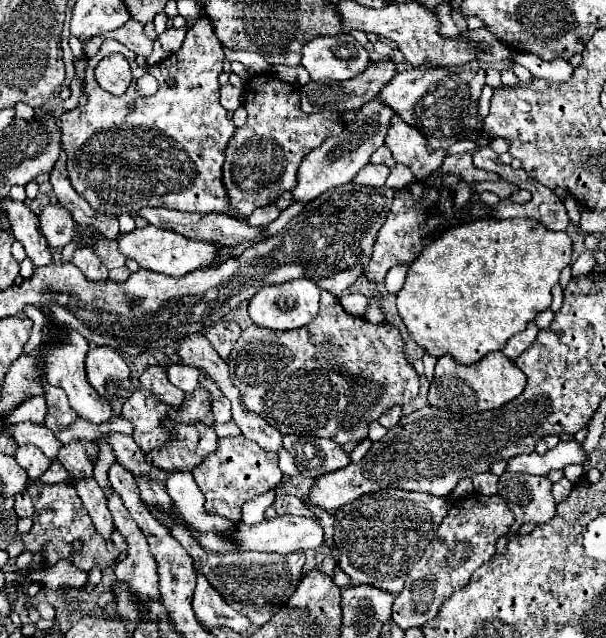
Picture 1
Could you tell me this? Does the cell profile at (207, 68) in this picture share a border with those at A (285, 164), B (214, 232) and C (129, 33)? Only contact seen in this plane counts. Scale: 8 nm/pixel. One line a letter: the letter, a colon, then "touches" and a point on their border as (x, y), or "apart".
A: touches (222, 178)
B: touches (189, 212)
C: touches (118, 42)

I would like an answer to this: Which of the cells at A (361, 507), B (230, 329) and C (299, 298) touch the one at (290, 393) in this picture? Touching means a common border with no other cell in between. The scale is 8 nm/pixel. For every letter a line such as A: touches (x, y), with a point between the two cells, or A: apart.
A: apart
B: touches (234, 345)
C: touches (293, 328)

